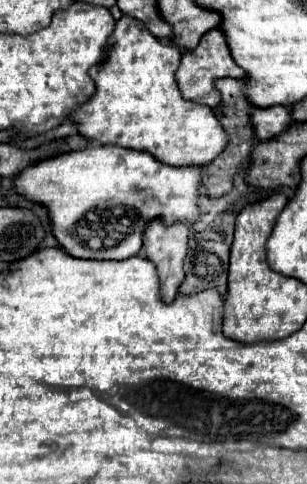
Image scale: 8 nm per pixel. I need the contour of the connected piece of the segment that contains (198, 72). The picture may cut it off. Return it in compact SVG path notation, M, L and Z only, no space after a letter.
M213 29L207 31L207 35L201 37L201 43L197 45L195 51L185 51L181 57L181 67L177 69L177 85L181 91L181 97L193 103L201 103L207 107L217 107L221 103L219 91L215 89L215 79L221 77L233 77L233 79L243 79L245 71L241 71L241 67L235 65L235 61L231 59L231 53L227 49L225 43L225 35L221 33L221 29Z

